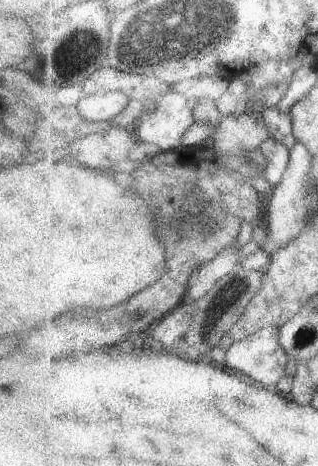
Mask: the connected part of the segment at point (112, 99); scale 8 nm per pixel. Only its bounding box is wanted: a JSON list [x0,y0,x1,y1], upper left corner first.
[79,91,131,121]

